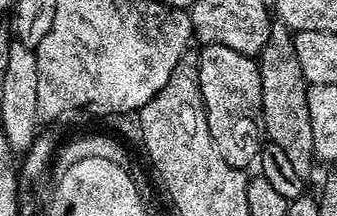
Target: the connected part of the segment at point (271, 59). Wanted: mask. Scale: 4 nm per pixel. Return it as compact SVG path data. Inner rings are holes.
M283 22L271 23L268 42L258 55L261 72L262 127L265 137L284 151L295 173L301 178L311 179L316 159L311 115L308 114L307 83L296 59L294 37Z

